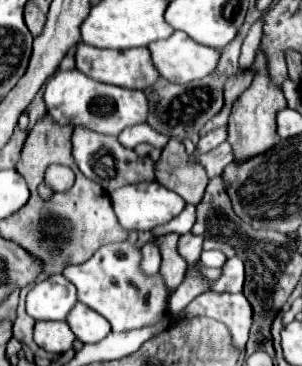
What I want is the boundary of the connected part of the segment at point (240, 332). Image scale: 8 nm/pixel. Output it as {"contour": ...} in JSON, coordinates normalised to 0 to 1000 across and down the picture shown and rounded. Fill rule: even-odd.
{"contour":[[[675,798],[649,809],[609,852],[576,863],[573,883],[596,869],[636,869],[636,863],[689,863],[709,874],[742,880],[775,923],[775,940],[808,956],[828,885],[834,885],[834,842],[808,803],[722,803],[722,798]]]}

